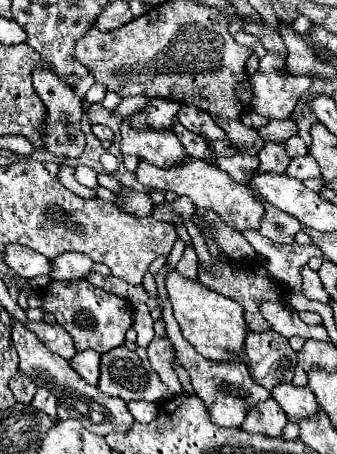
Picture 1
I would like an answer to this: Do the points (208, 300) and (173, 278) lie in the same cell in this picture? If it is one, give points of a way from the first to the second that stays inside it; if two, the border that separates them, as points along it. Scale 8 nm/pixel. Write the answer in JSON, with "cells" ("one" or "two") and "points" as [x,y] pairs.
{"cells":"one","points":[[189,292]]}

